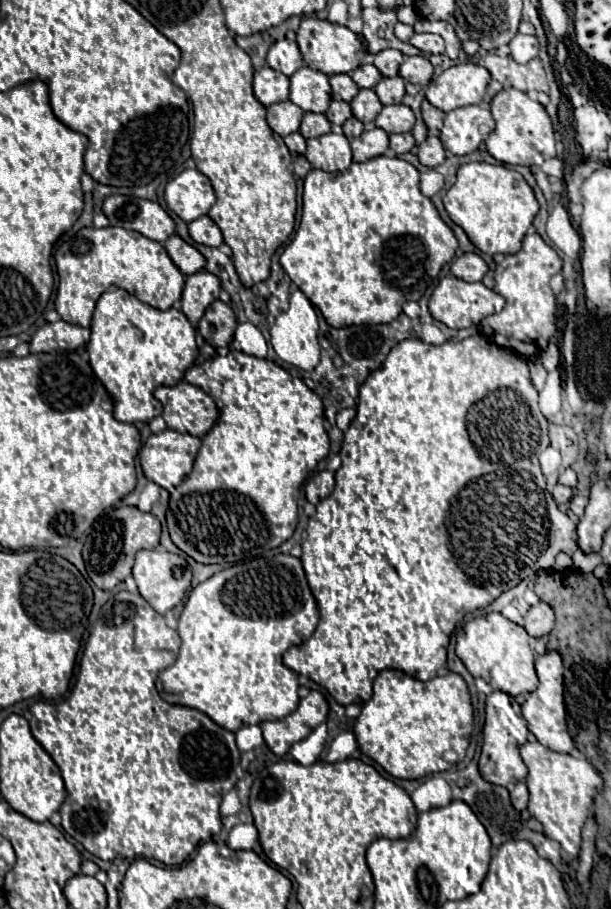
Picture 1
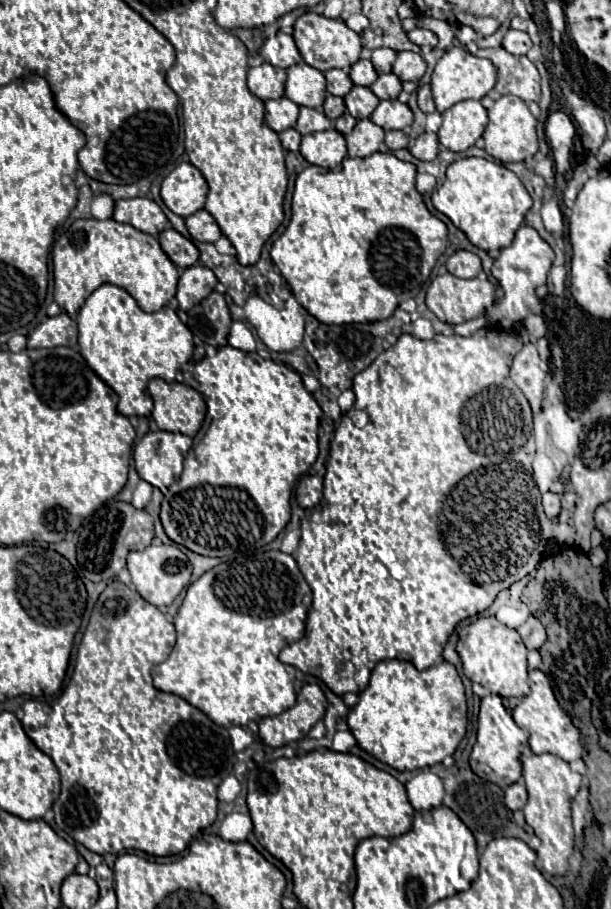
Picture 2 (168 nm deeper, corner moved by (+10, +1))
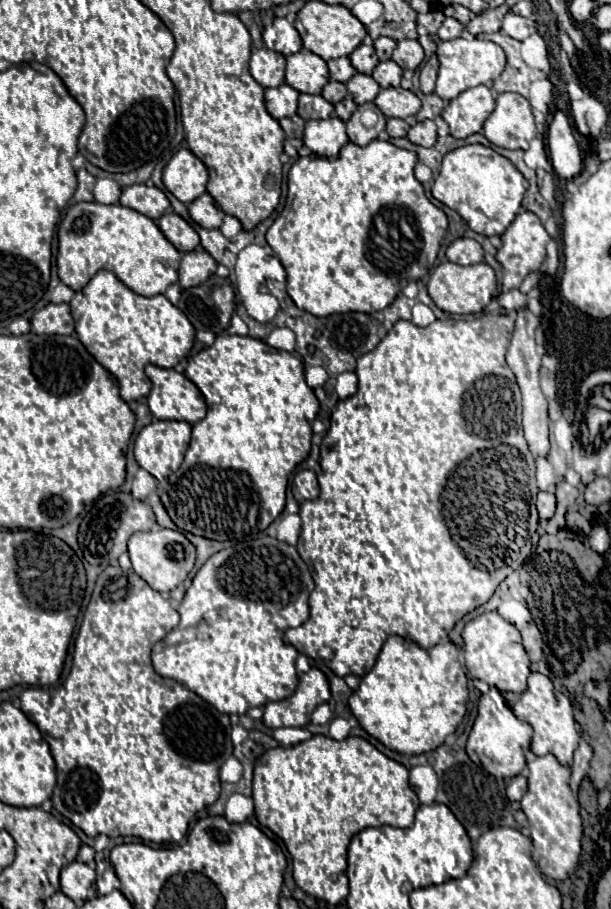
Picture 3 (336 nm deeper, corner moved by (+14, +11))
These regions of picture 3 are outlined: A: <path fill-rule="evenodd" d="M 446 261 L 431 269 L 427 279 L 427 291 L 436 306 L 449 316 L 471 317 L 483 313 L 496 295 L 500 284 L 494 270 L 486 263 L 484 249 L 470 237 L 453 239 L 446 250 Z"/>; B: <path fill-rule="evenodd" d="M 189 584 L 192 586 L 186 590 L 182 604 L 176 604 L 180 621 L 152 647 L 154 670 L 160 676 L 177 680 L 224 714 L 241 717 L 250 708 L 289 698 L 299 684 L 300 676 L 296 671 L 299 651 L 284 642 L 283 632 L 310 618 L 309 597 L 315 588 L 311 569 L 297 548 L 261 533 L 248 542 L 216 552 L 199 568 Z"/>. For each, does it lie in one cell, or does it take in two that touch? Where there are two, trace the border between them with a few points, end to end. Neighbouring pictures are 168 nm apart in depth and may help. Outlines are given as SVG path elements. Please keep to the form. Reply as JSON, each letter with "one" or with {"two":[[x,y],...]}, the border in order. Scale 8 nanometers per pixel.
{"A":{"two":[[446,260],[460,265],[485,261]]},"B":"one"}

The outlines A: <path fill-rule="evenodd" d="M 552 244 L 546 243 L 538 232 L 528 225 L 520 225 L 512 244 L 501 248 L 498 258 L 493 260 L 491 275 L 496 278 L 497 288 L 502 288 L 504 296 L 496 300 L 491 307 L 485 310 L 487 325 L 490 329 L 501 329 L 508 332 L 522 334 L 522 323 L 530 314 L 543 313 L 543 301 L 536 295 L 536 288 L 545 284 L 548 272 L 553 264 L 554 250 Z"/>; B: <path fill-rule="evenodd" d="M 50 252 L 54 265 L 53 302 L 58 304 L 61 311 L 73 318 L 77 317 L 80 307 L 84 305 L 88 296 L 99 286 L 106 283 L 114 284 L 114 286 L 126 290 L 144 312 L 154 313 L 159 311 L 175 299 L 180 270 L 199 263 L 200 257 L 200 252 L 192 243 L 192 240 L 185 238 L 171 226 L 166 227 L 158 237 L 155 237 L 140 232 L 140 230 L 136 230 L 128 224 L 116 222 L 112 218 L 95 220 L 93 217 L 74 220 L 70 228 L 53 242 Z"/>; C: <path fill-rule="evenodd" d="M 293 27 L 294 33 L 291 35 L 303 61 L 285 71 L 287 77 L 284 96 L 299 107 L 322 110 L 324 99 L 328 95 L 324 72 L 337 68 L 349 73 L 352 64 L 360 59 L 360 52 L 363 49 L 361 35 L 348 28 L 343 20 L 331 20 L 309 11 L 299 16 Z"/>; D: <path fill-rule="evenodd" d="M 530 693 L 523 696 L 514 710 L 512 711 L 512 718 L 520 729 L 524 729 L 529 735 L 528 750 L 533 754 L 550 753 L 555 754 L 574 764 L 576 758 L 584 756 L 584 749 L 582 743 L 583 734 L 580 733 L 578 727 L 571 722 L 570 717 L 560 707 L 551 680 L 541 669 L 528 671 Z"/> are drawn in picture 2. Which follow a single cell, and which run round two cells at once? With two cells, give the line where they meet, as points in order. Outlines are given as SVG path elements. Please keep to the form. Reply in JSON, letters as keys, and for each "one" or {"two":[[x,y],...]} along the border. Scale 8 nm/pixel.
{"A":"one","B":{"two":[[157,237],[161,249],[179,270]]},"C":{"two":[[302,61],[313,67],[323,73]]},"D":"one"}

